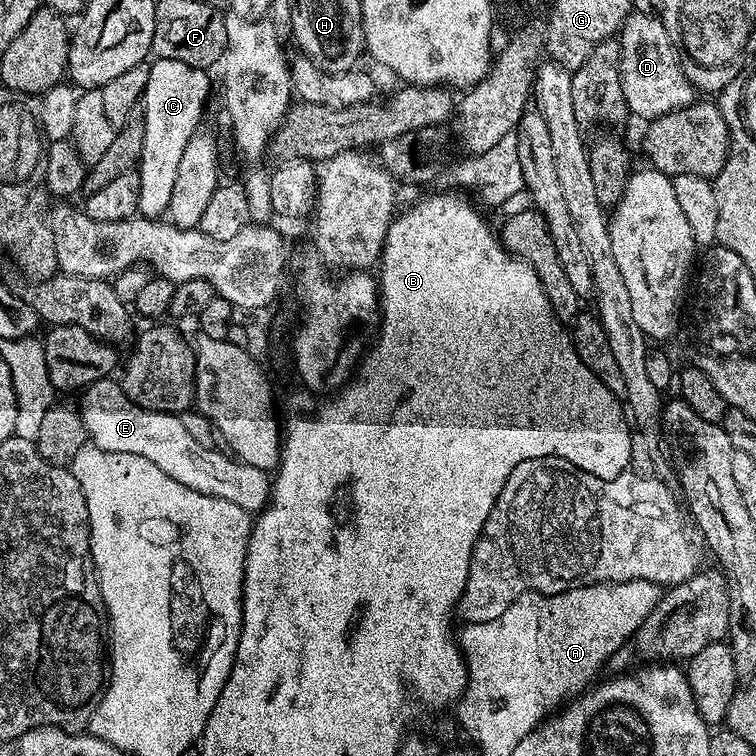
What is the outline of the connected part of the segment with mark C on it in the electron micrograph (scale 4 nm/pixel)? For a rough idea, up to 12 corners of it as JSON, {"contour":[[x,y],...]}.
{"contour":[[153,59],[137,213],[160,218],[209,73]]}

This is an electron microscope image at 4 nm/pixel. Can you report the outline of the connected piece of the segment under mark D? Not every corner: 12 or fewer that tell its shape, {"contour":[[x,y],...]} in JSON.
{"contour":[[633,11],[618,39],[622,94],[651,122],[693,104],[659,15]]}

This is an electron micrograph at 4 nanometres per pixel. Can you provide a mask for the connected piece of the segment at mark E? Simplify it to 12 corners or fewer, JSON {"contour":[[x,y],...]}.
{"contour":[[105,378],[80,420],[104,452],[137,454],[187,489],[256,514],[271,477],[200,443],[178,415]]}

